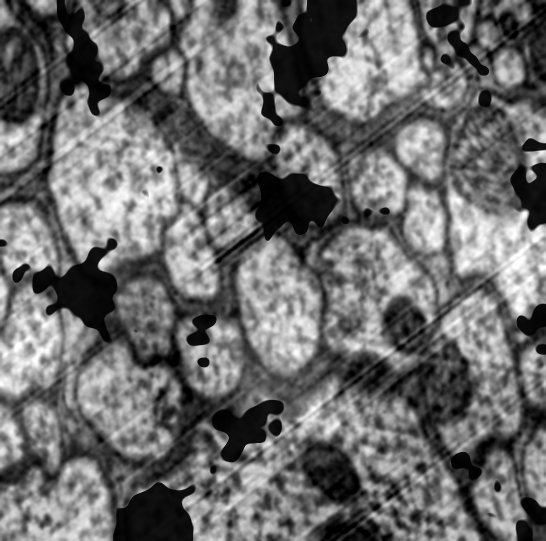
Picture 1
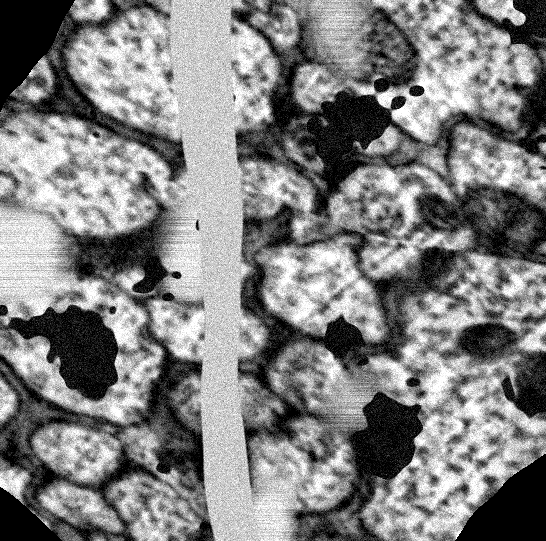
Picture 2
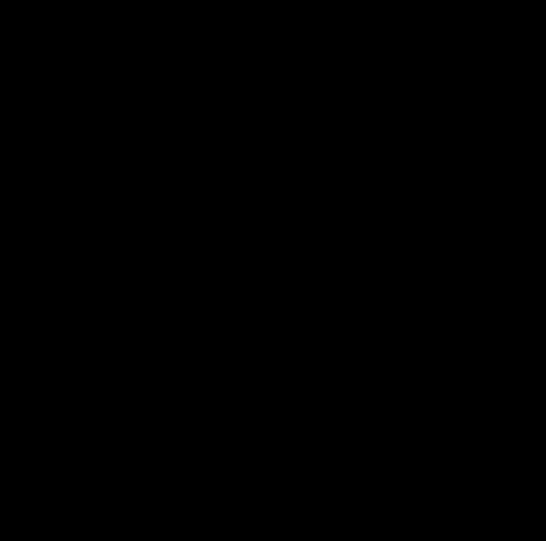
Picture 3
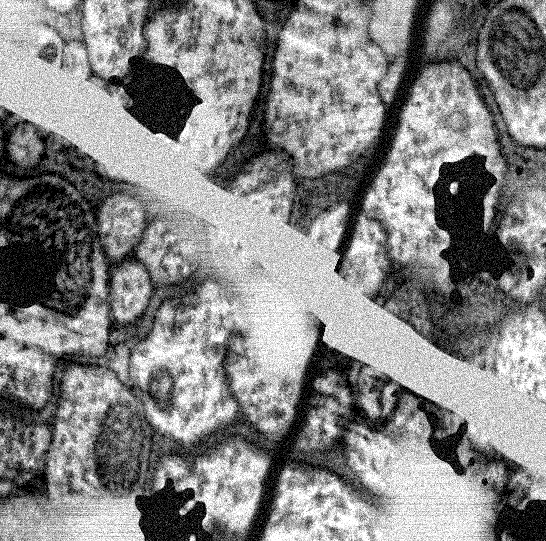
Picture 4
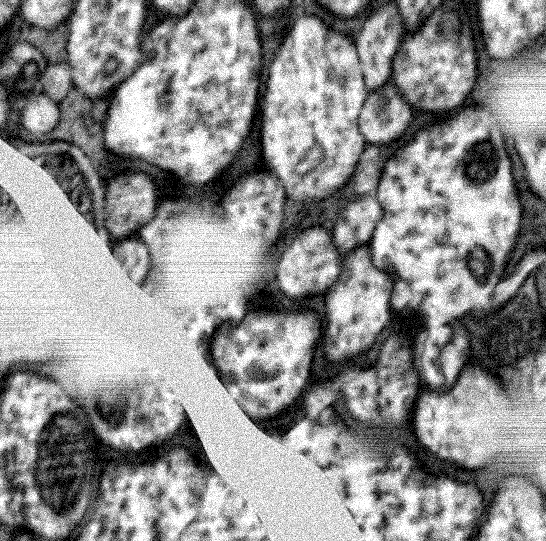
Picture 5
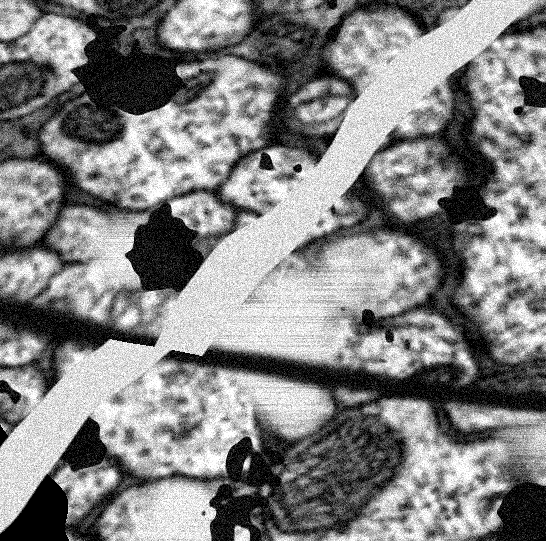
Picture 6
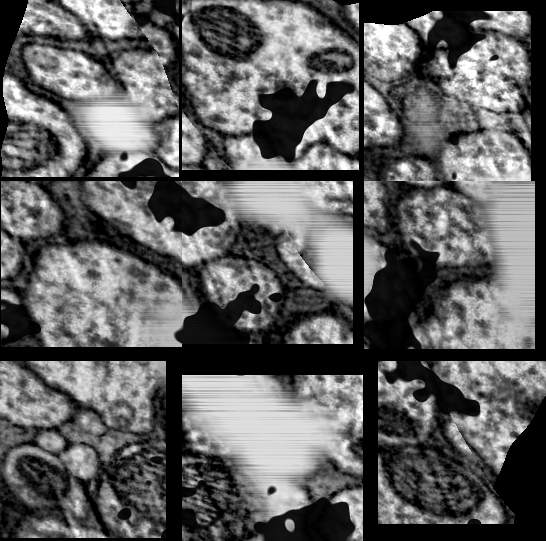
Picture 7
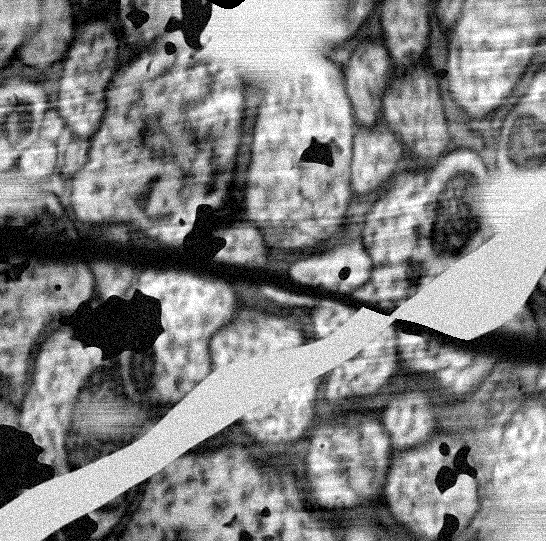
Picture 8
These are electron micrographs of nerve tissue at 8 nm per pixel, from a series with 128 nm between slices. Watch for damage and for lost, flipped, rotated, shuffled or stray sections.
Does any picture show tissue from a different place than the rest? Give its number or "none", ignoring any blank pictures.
none

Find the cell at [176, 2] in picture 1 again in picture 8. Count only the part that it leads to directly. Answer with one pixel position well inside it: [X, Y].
[372, 65]

